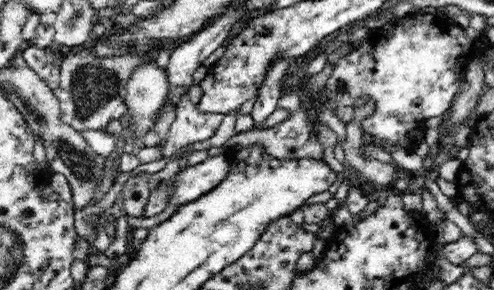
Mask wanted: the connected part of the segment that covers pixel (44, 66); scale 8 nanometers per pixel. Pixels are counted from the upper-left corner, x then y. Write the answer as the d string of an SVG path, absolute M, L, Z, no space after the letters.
M27 44L21 54L27 64L32 66L54 91L59 84L62 71L63 52L59 47L51 50L50 47L41 48Z

